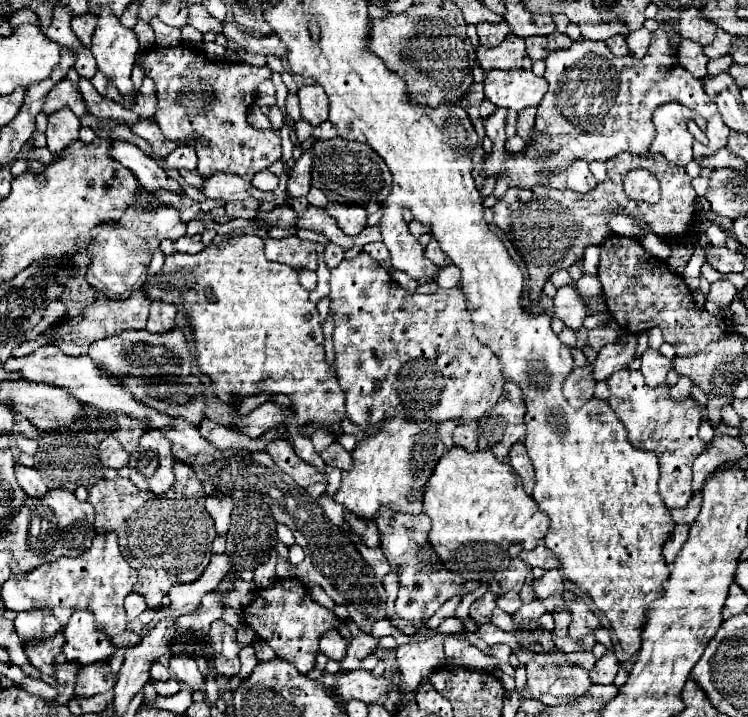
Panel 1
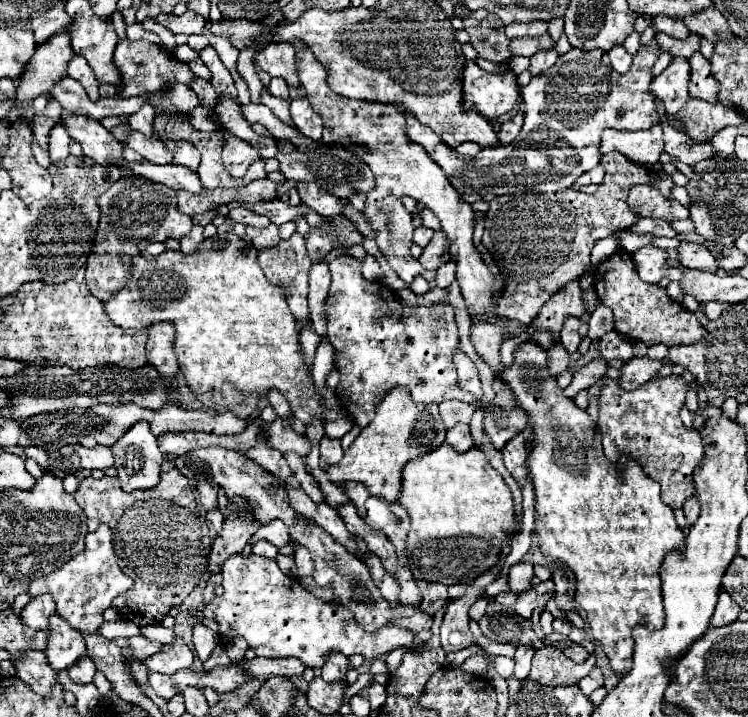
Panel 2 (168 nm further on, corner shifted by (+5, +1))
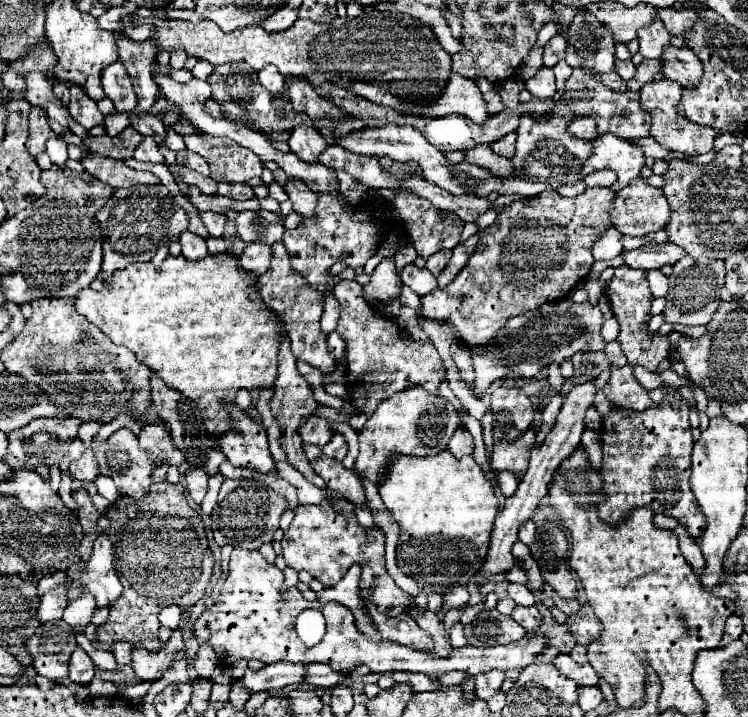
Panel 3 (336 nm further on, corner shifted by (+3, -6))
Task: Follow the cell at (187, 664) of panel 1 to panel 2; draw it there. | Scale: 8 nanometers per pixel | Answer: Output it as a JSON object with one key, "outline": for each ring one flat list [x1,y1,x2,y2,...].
{"outline":[[177,638,173,644,165,644,161,652,149,656,145,660,147,668,149,670,155,670,155,672,163,672,163,674,173,674,177,670,185,670,185,668,191,668,193,664,193,652,189,650,189,646]]}

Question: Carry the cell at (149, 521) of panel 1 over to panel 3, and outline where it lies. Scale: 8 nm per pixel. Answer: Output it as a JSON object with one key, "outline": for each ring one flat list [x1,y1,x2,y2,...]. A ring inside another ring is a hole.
{"outline":[[167,481,153,483,149,493,143,499,119,499,113,503,105,517,109,519,109,527,103,531,97,527,99,511,93,507,87,491,73,495,79,503,79,521,83,527,83,539,79,547,79,555,83,561,89,561,91,547,95,537,101,533,109,537,113,545,113,569,123,585,123,593,115,603,109,605,109,619,97,627,97,641,105,647,111,647,117,641,127,641,133,645,143,645,149,651,157,653,161,643,157,639,157,631,161,627,157,615,163,607,177,605,189,593,189,605,203,599,207,593,207,583,211,579,211,571,215,565,213,553,209,549,205,537,205,525,199,511,195,511,185,497,185,489,181,483,167,485],[131,549,141,549,141,563,151,563,149,567,131,567]]}

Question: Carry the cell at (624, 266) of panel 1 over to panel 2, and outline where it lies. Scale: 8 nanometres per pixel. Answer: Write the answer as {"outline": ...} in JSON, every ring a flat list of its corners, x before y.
{"outline":[[617,252,611,258,603,260,595,270,595,292,601,304,609,306,615,314,615,330,625,334,631,340,641,340,647,344,695,344,705,332,705,326,697,316,685,310,679,302,671,300,667,290,659,284,649,284,639,278,633,260,627,252]]}

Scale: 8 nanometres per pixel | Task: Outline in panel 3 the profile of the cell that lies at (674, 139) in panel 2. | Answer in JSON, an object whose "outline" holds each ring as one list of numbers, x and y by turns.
{"outline":[[641,137,641,139,631,139,631,143,633,145,641,145,641,149,643,149,643,155,645,157,653,157,653,159,665,159,667,155,669,155,669,151,665,149,665,147,661,147,655,139,651,139,651,137]]}

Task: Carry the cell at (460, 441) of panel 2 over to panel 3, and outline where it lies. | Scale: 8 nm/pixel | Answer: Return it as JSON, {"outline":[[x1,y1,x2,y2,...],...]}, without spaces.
{"outline":[[457,429,449,441,449,451,455,457,465,457,473,453,473,437,465,429]]}

